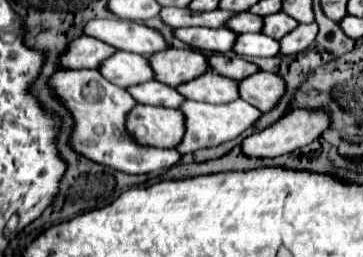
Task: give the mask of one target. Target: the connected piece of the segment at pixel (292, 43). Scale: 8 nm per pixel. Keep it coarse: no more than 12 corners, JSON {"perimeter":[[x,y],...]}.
{"perimeter":[[298,24],[280,40],[282,54],[306,50],[318,24]]}

